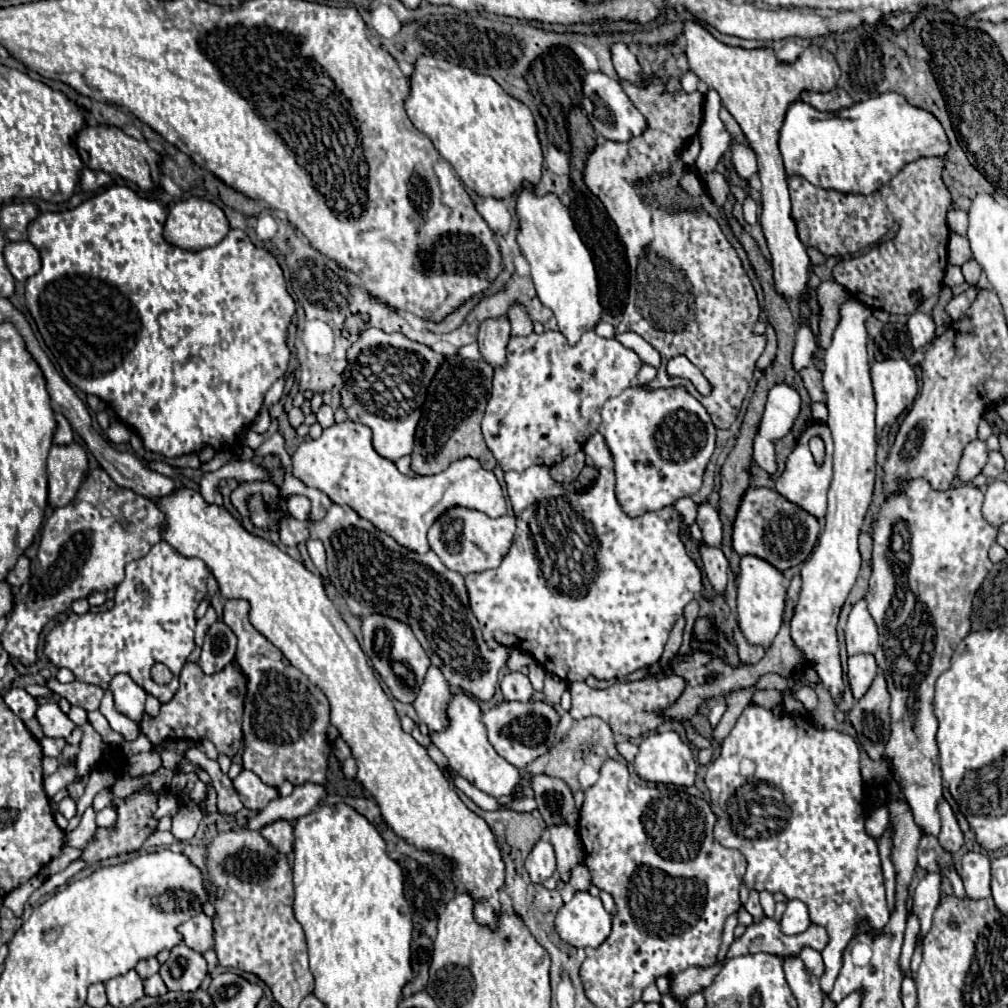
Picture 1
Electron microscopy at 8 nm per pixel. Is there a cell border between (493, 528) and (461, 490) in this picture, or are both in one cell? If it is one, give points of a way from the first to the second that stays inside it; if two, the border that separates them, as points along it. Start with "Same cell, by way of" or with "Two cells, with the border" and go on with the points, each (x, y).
Two cells, with the border (430, 550), (428, 530), (451, 507), (463, 506), (464, 508), (476, 509), (492, 518), (508, 514)

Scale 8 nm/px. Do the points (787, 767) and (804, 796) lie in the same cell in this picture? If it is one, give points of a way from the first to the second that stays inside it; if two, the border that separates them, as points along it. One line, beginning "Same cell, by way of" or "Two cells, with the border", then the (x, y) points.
Same cell, by way of (791, 787)

